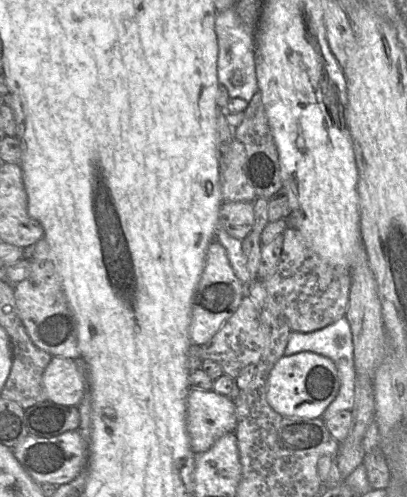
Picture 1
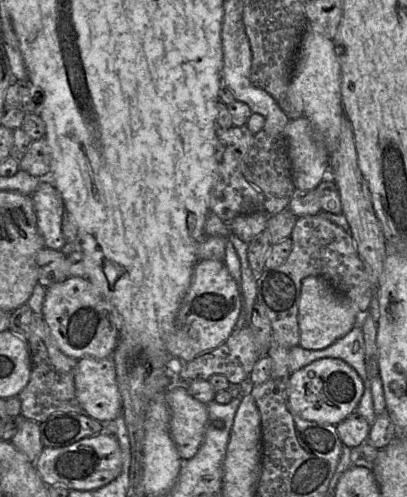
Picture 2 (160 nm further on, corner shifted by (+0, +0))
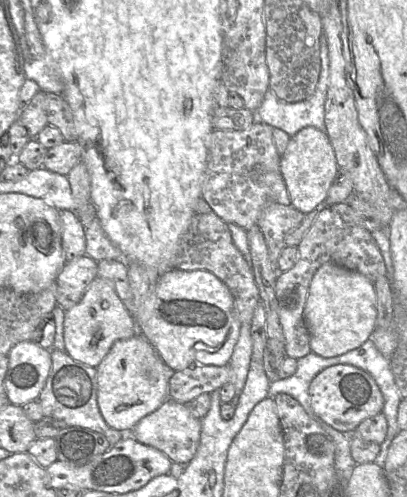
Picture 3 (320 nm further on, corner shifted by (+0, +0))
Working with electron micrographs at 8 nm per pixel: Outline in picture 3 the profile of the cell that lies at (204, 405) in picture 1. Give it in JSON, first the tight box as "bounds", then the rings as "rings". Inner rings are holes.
{"bounds":[132,398,201,464],"rings":[[[171,398],[154,412],[142,418],[132,429],[132,436],[140,443],[166,454],[172,462],[188,464],[195,456],[201,434],[201,419],[195,417],[188,405]]]}

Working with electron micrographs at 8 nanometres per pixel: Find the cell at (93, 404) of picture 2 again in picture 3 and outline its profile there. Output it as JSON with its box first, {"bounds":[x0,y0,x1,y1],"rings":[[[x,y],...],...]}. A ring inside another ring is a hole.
{"bounds":[96,333,174,430],"rings":[[[137,333],[129,339],[117,341],[96,368],[97,402],[105,422],[116,430],[132,430],[145,416],[156,411],[169,398],[169,383],[174,373],[160,357],[157,350]]]}

